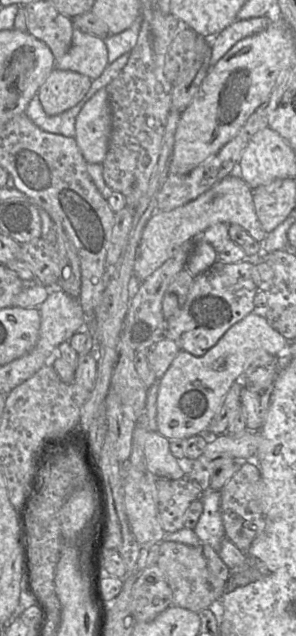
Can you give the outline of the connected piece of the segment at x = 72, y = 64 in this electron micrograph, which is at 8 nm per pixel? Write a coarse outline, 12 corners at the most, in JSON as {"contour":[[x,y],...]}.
{"contour":[[74,26],[55,68],[95,80],[108,64],[104,39]]}

